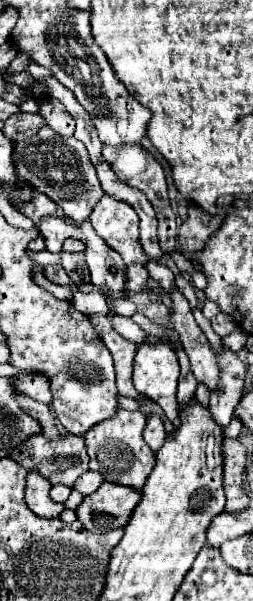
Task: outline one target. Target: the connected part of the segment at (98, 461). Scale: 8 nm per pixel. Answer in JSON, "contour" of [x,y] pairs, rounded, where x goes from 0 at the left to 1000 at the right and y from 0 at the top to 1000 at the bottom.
{"contour":[[[474,682],[466,692],[387,702],[387,709],[364,709],[332,722],[340,745],[356,755],[356,782],[395,785],[419,802],[482,809],[498,805],[530,815],[561,815],[617,769],[617,755],[561,732],[569,709],[577,709],[577,692],[561,686],[514,686],[514,682]]]}

